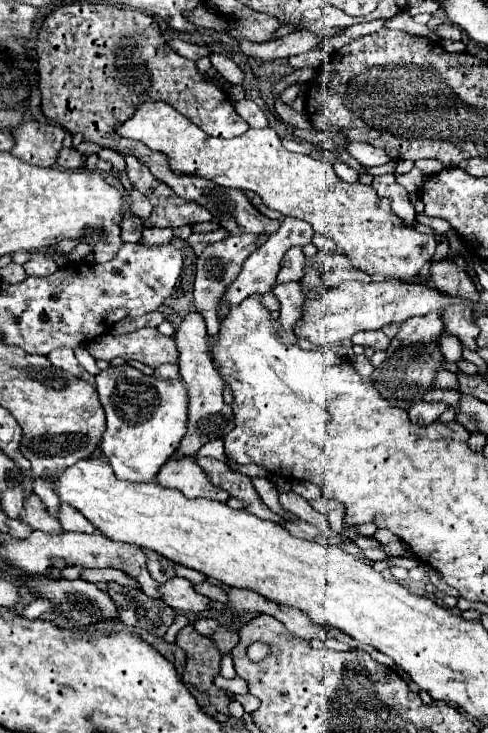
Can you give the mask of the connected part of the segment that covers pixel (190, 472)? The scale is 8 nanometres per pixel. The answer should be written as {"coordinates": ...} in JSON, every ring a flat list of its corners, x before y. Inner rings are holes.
{"coordinates":[[178,458,168,460,156,478,158,484,164,488,176,488,186,498,210,498,210,500,222,500,226,502,230,494,226,494,222,488,216,488,210,478,204,474,204,470,192,460,192,458]]}

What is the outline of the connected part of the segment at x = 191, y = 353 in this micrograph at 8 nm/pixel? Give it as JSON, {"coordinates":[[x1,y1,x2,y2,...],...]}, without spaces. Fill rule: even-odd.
{"coordinates":[[198,312,188,314,182,320,182,324,180,324,174,340,176,340,178,352,180,352,180,360,178,360,180,376,186,382,188,394,190,394,188,432,186,432,186,436,180,442,178,454,180,456,194,456,208,440,224,438,234,428,234,412,232,412,232,408,228,404,224,404,224,398,222,398,224,380,218,374,218,370,216,370,216,366,210,360,208,350,206,350,208,334,206,334,206,324,204,324,202,314,198,314]]}

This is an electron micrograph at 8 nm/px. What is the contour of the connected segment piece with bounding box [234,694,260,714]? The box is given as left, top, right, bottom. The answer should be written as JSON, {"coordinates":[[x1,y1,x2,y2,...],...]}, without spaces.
{"coordinates":[[244,694,244,696,234,696,234,700,236,700,236,702,240,702,240,704,244,706,244,712,248,712,248,714,252,714,254,710,258,710,258,706,260,706,258,698,254,698,252,694]]}

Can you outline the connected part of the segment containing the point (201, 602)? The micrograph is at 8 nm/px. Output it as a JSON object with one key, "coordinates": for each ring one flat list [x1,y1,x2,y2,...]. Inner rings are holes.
{"coordinates":[[172,578,166,584,160,584,160,592,162,592,162,600,174,608,174,610,182,610,182,612,204,612,212,608,212,600,198,594,194,590,194,584,184,580,184,578]]}

